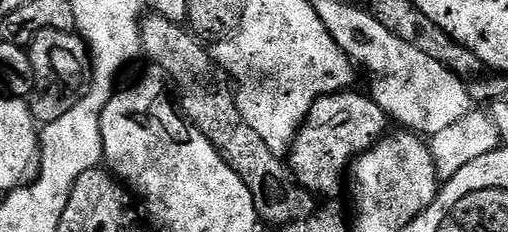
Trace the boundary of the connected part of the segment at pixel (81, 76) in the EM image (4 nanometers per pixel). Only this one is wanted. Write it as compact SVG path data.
M43 30L32 35L31 41L27 46L27 57L29 59L28 77L31 82L33 78L33 87L29 90L27 101L33 121L38 124L44 124L59 120L59 116L63 116L63 112L71 112L71 108L86 89L87 75L91 70L88 46L85 45L85 41L81 39L80 34L74 31Z

